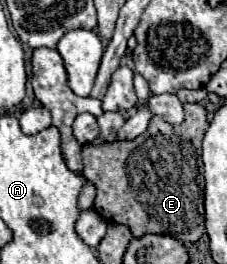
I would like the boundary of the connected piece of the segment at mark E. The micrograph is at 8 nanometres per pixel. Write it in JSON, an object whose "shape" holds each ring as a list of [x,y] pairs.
{"shape":[[[185,104],[185,120],[175,126],[153,116],[149,128],[127,142],[111,146],[85,144],[83,176],[97,186],[95,210],[107,222],[125,224],[135,238],[145,234],[165,234],[187,244],[205,234],[205,178],[201,160],[201,140],[207,130],[207,112],[201,104]]]}

